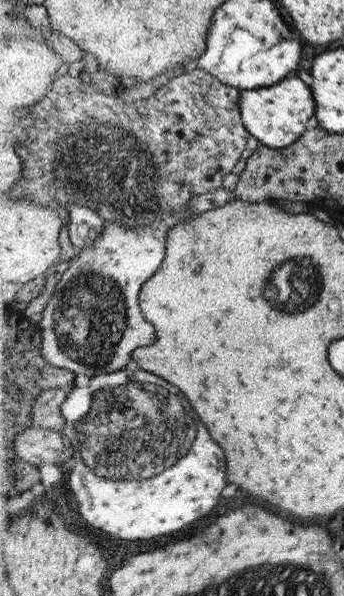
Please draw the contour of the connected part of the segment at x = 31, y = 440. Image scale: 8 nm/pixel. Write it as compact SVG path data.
M27 429L17 437L17 453L21 459L35 465L56 463L57 456L67 451L62 431L47 429Z

